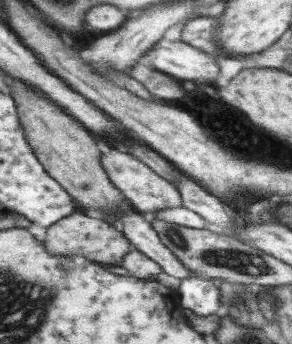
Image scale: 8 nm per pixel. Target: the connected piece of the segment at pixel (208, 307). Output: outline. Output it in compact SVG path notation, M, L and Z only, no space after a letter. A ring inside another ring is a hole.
M188 277L181 281L177 291L181 297L181 306L188 311L192 311L194 315L210 315L214 314L220 306L219 292L212 283L212 279L204 279L204 277Z

